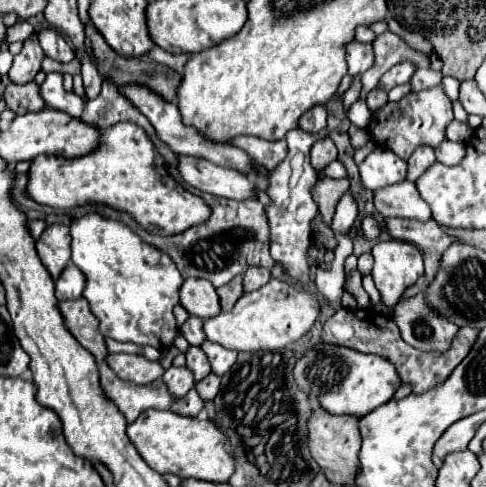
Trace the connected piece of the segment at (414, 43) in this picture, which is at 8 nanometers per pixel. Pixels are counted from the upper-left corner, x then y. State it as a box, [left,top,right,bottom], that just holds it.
[387,20,433,56]

